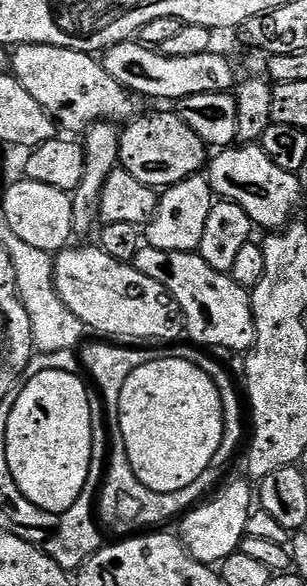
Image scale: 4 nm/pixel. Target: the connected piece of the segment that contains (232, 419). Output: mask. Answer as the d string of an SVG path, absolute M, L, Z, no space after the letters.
M97 341L97 342L101 342L101 343L89 343L89 342L86 342L84 344L84 346L82 346L80 348L80 351L79 351L79 354L81 354L81 363L82 363L83 366L85 366L85 371L86 372L84 371L84 374L86 376L88 376L88 378L91 380L91 383L92 383L91 378L93 378L93 383L94 384L92 383L92 386L95 388L95 391L96 391L95 386L97 386L97 391L98 391L99 394L101 394L102 401L105 402L105 435L106 435L107 438L109 438L109 465L107 464L107 466L104 468L103 482L100 485L99 498L96 500L95 511L96 511L96 514L99 516L100 526L102 528L104 528L104 530L106 532L108 532L108 530L109 531L114 531L114 533L117 534L117 535L114 535L114 536L117 536L117 537L129 537L129 536L132 536L134 533L145 533L145 532L148 532L150 529L160 528L160 527L157 527L157 526L159 526L160 523L167 522L168 519L175 518L174 520L176 520L178 517L184 516L186 511L190 510L190 508L192 508L194 505L200 504L202 502L202 500L204 500L206 498L206 496L208 496L210 494L210 492L212 492L214 490L214 488L216 488L218 486L218 484L220 484L222 482L221 474L224 473L225 466L227 466L228 463L232 461L233 454L236 453L237 446L239 446L240 443L241 443L241 434L243 434L244 431L245 431L245 434L246 434L246 431L247 431L247 415L246 415L246 412L245 412L245 415L244 415L243 412L241 412L241 403L242 403L242 407L243 407L243 399L242 399L242 396L241 396L241 399L240 399L239 396L237 396L237 383L236 383L235 380L233 380L232 373L229 372L228 369L225 368L224 365L221 364L219 360L212 359L212 357L209 356L209 355L196 356L195 362L199 365L199 369L203 369L207 373L207 377L211 377L211 381L215 381L215 385L221 391L221 400L223 401L223 441L219 441L219 449L218 449L217 452L215 452L215 457L211 461L211 465L207 465L207 469L203 473L203 477L199 477L198 479L196 479L196 481L191 481L191 485L187 485L187 489L179 489L175 493L155 493L155 489L147 489L147 485L143 485L143 481L139 481L139 477L135 477L135 469L131 469L131 461L127 457L127 449L123 445L123 433L119 429L119 397L123 393L123 385L127 381L127 377L131 377L131 373L135 373L135 369L139 369L139 365L147 365L151 361L155 361L159 357L158 352L157 351L148 351L148 349L145 348L145 347L148 347L148 346L145 346L145 345L122 345L120 342L117 342L117 341Z

